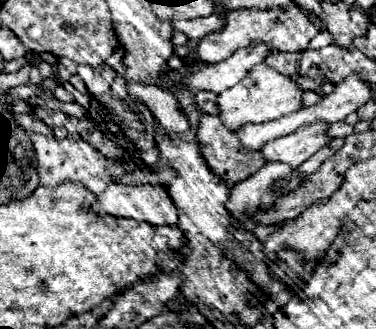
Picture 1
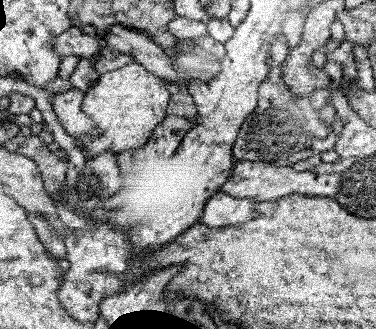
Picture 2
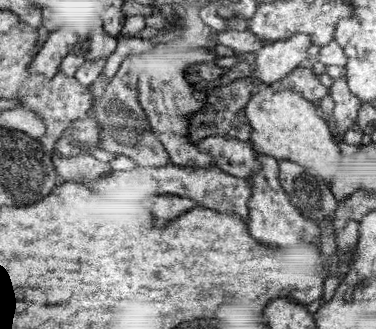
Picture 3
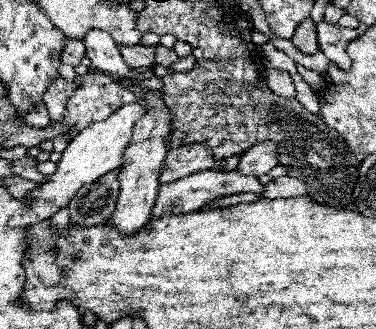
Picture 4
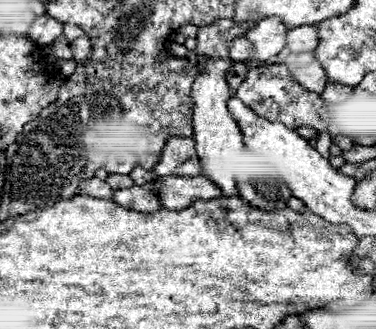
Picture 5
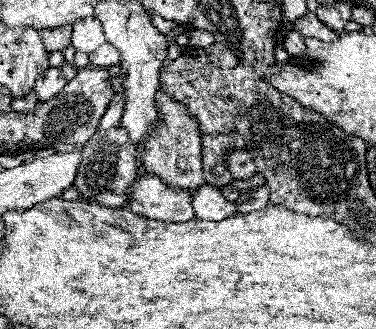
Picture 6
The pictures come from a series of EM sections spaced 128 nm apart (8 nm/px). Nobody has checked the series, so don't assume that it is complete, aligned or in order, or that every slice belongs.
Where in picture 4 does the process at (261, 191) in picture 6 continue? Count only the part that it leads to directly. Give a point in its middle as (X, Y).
(283, 188)

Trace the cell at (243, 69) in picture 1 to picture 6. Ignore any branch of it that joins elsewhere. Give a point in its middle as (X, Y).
(86, 35)

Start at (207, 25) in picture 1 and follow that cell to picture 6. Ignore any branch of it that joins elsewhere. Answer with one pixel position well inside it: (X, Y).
(106, 56)

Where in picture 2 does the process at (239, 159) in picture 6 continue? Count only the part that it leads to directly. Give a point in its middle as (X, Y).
(276, 133)

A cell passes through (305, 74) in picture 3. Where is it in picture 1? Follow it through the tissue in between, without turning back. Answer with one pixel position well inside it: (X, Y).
(287, 63)

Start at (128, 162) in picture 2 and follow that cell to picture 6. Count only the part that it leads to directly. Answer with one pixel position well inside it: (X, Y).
(176, 147)

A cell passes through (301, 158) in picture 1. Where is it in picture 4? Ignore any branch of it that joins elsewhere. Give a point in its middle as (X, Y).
(57, 98)

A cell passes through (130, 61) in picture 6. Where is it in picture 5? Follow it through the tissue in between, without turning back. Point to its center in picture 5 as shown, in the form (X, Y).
(218, 143)

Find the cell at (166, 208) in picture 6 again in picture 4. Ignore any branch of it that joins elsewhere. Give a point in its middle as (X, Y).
(193, 193)

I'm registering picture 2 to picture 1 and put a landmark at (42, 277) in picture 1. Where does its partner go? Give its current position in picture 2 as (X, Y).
(319, 294)

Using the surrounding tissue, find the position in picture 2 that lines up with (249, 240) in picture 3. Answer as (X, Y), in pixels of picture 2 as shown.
(135, 240)

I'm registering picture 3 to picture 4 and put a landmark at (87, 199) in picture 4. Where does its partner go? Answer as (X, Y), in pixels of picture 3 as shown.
(316, 193)

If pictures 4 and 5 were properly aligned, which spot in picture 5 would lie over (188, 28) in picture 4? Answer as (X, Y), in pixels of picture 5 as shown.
(170, 20)

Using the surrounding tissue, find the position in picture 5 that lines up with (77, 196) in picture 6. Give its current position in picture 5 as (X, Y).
(281, 198)

